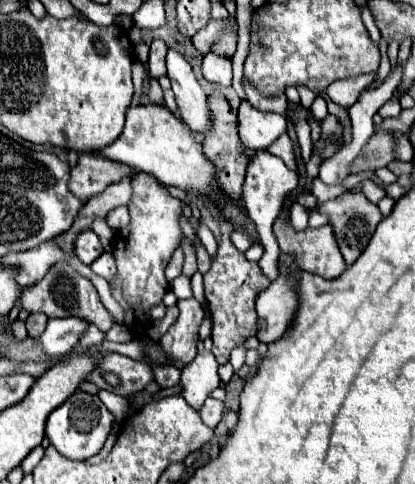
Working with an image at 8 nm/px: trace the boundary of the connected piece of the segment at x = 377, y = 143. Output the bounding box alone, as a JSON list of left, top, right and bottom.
[351,131,397,173]

